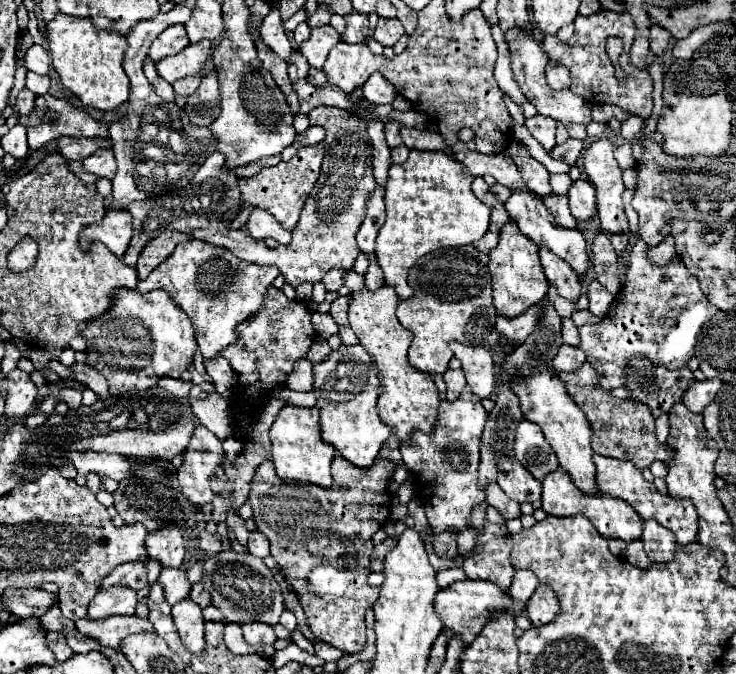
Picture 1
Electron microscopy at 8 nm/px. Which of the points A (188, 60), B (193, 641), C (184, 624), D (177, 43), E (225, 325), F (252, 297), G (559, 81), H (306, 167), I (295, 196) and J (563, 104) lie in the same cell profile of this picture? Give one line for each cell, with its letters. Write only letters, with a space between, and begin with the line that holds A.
A
B C
D
E F
G
H I
J

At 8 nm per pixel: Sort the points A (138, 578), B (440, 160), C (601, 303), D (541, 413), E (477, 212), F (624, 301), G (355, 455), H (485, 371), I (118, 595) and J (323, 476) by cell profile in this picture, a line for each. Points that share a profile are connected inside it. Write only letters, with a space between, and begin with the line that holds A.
A
B E
C
D
F
G
H
I
J

